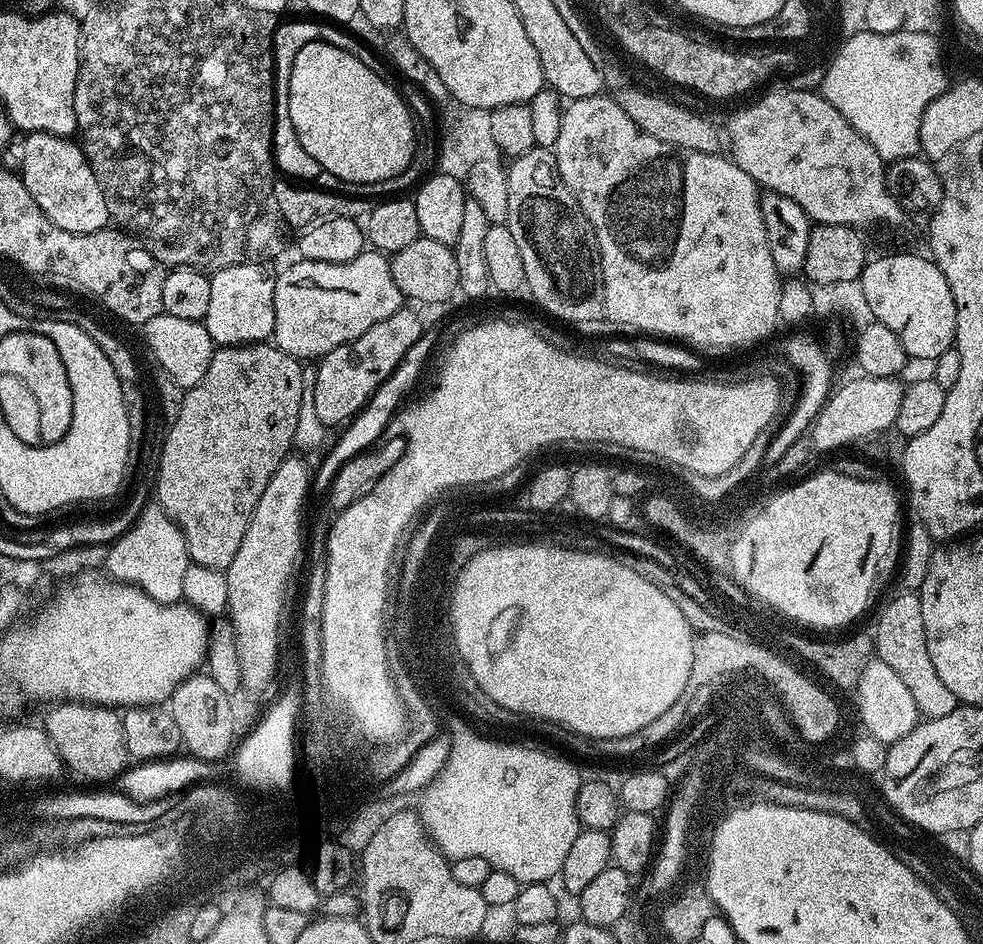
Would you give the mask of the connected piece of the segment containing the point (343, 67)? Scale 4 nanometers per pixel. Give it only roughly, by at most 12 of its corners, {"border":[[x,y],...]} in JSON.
{"border":[[315,40],[290,121],[345,185],[407,171],[417,121],[399,87]]}

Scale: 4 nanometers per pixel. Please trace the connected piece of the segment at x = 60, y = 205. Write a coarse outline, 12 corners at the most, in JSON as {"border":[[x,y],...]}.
{"border":[[29,132],[18,172],[54,226],[109,227],[79,143]]}

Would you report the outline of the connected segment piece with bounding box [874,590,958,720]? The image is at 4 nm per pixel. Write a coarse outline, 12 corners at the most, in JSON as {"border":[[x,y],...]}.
{"border":[[915,591],[875,617],[876,647],[921,717],[958,706],[922,626]]}

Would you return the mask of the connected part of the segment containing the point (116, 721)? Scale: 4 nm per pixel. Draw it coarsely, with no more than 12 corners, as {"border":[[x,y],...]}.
{"border":[[56,702],[42,727],[61,765],[115,781],[129,757],[117,709]]}

